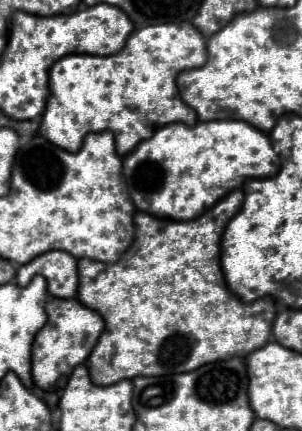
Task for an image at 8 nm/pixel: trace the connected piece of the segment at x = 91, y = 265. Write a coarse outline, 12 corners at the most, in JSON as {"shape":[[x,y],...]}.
{"shape":[[234,190],[200,218],[136,212],[116,264],[78,260],[108,386],[244,358],[274,300],[220,268]]}

